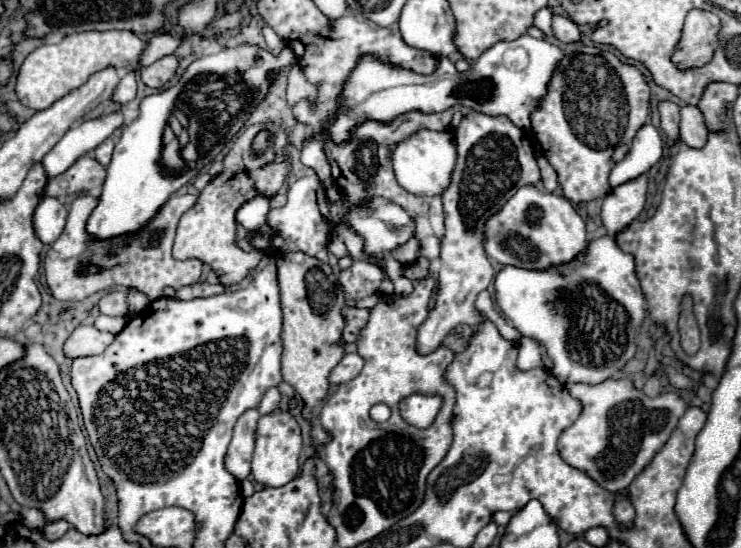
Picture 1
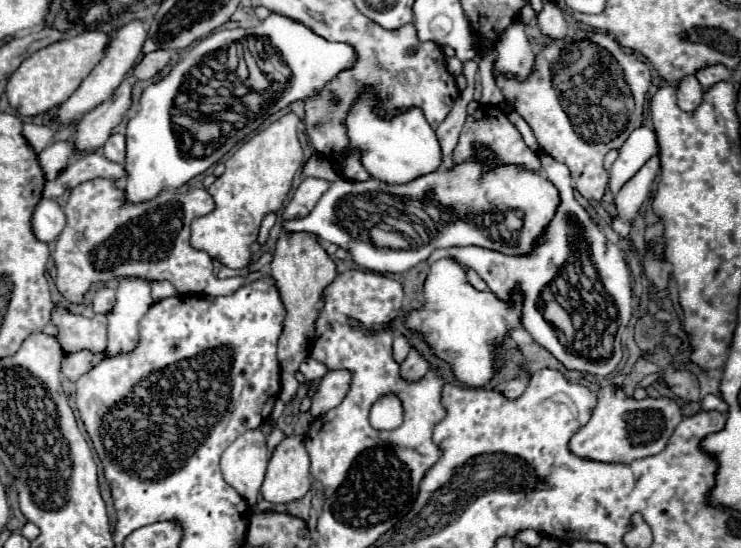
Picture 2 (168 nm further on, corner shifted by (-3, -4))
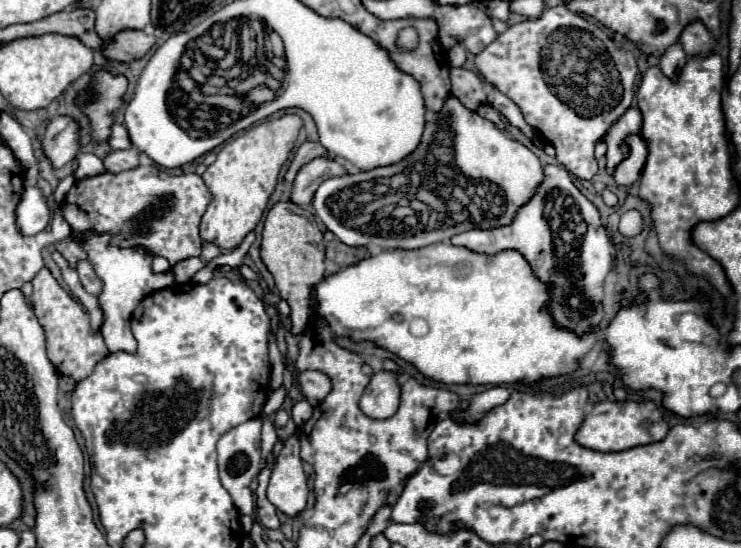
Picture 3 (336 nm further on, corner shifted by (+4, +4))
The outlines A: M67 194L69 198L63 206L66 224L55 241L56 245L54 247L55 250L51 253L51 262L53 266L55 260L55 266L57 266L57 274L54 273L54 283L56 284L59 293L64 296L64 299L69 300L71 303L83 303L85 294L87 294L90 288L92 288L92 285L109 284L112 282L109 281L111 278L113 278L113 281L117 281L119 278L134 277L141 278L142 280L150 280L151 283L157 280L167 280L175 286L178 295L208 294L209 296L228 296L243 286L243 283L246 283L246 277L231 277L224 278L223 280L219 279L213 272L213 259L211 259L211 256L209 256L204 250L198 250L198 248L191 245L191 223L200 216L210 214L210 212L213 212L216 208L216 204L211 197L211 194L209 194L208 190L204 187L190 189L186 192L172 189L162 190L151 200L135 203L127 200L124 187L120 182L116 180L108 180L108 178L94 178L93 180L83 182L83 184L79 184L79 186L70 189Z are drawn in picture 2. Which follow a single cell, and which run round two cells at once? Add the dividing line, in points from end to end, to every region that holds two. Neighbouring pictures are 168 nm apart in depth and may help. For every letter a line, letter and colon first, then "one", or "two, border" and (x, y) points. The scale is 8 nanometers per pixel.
A: one

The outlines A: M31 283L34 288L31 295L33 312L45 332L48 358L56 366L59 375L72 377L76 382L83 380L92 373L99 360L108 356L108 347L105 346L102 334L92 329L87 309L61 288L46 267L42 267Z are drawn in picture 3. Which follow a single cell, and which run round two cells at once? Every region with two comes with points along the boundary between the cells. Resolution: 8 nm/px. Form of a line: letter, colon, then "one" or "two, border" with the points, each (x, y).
A: one

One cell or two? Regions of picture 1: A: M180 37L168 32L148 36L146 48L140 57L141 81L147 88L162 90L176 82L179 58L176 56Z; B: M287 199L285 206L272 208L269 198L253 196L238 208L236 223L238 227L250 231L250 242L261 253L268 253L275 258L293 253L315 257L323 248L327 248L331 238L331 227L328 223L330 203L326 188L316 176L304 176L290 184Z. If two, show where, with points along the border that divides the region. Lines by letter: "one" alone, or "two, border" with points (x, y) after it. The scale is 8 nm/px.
A: two, border (175, 54), (164, 55), (150, 65), (140, 68)
B: two, border (270, 206), (265, 219), (271, 231), (250, 231)

